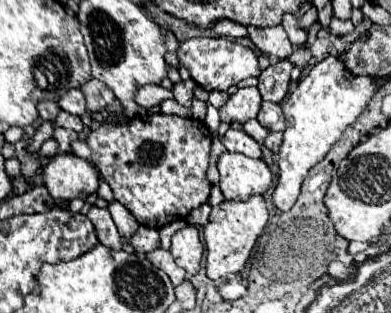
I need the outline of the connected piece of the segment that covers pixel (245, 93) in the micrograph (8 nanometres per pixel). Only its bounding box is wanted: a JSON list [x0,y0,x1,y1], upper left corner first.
[219,88,261,124]

